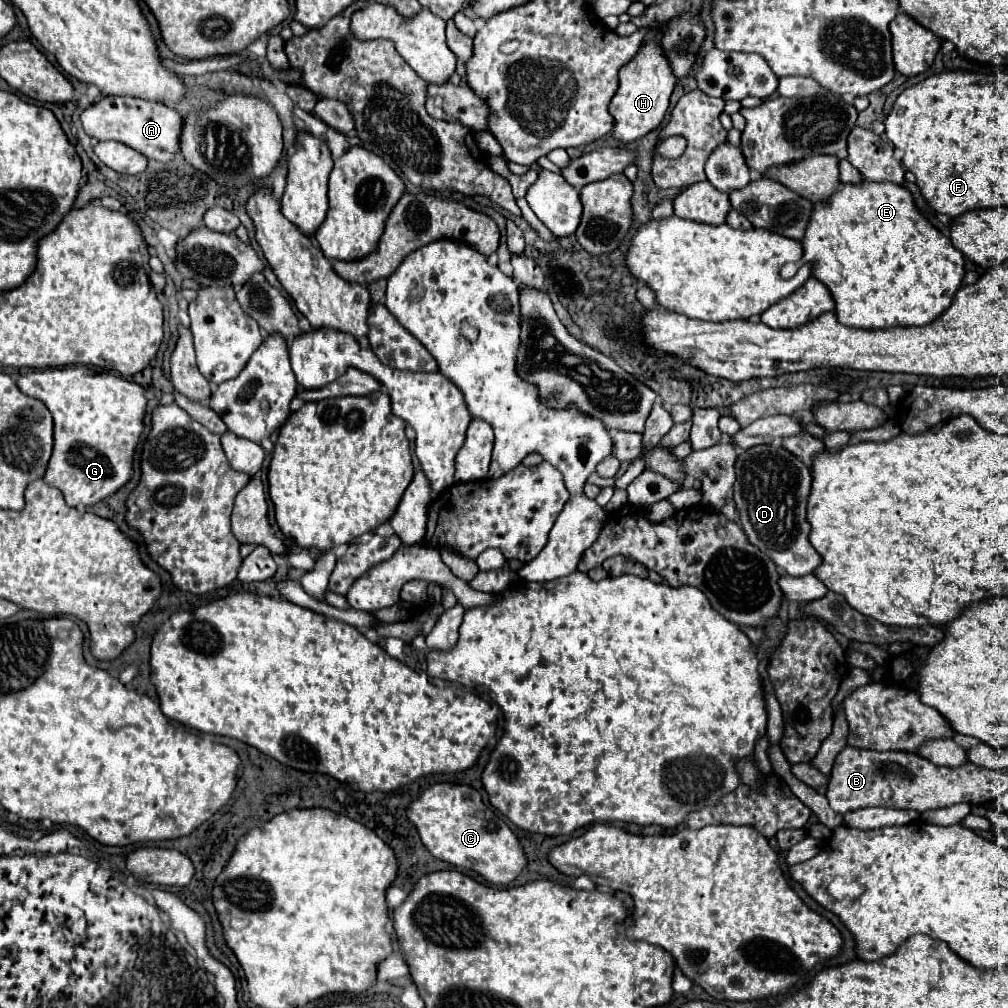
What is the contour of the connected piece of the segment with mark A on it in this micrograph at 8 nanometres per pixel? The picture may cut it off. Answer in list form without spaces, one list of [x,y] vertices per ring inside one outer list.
[[[104,97],[80,113],[80,123],[92,139],[120,141],[148,159],[162,163],[170,161],[180,151],[178,135],[182,131],[182,115],[158,101],[146,101],[140,97]]]

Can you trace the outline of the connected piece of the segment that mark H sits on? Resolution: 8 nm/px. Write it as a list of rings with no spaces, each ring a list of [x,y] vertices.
[[[650,29],[646,33],[646,39],[642,41],[642,47],[636,53],[636,57],[630,59],[618,73],[618,91],[610,103],[610,113],[616,119],[614,137],[618,141],[630,143],[634,139],[644,137],[646,133],[656,129],[666,115],[670,95],[672,95],[672,89],[678,79],[674,77],[672,67],[662,53],[660,39],[662,39],[662,33],[658,29],[654,29],[654,31]]]

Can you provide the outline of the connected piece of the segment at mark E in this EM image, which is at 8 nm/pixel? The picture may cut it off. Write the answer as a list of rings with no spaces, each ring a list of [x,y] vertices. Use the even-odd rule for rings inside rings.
[[[840,183],[830,199],[812,205],[812,215],[802,239],[804,263],[812,265],[812,275],[800,289],[786,299],[774,303],[762,313],[762,323],[774,329],[792,329],[812,321],[814,317],[834,311],[838,321],[848,327],[860,329],[888,329],[896,325],[926,325],[944,313],[956,289],[962,285],[964,259],[952,247],[950,239],[934,229],[916,209],[912,195],[906,187],[884,183]]]

